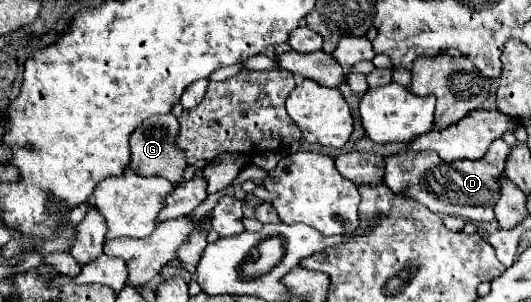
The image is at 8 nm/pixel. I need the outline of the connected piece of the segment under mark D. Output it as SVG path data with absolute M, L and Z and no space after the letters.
M503 139L493 141L487 155L477 161L459 159L453 163L445 163L437 153L403 151L385 157L385 183L393 193L403 193L405 197L419 201L421 205L427 205L427 209L431 209L433 213L453 215L473 223L485 223L495 219L493 207L499 199L497 177L505 169L507 153L509 145Z

